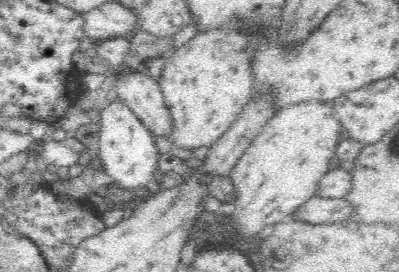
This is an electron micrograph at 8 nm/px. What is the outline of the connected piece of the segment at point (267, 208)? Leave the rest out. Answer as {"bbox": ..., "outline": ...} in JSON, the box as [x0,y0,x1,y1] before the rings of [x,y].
{"bbox":[220,102,342,236],"outline":[[[300,102],[290,108],[280,108],[274,118],[266,122],[260,134],[252,140],[246,154],[230,174],[234,192],[238,194],[230,222],[220,228],[238,230],[244,236],[258,234],[264,226],[284,222],[317,190],[320,178],[333,168],[336,146],[340,142],[342,124],[334,116],[330,102]]]}

